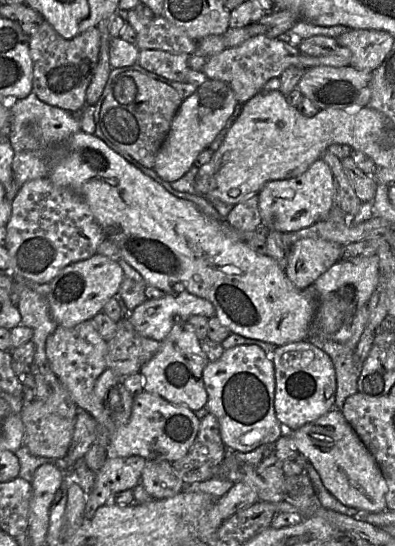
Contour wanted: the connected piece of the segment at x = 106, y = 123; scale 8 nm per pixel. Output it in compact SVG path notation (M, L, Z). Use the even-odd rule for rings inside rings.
M138 63L111 69L103 94L94 104L94 135L115 152L119 147L144 167L153 168L183 99L174 88L146 73Z

